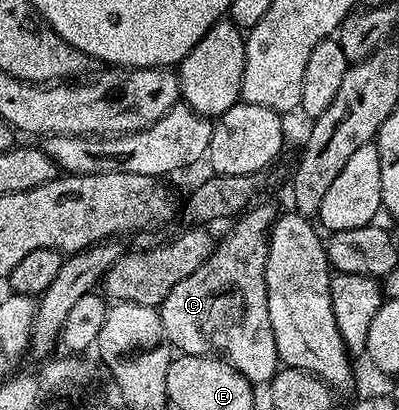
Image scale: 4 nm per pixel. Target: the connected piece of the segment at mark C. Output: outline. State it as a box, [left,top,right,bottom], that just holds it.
[159,206,279,384]

